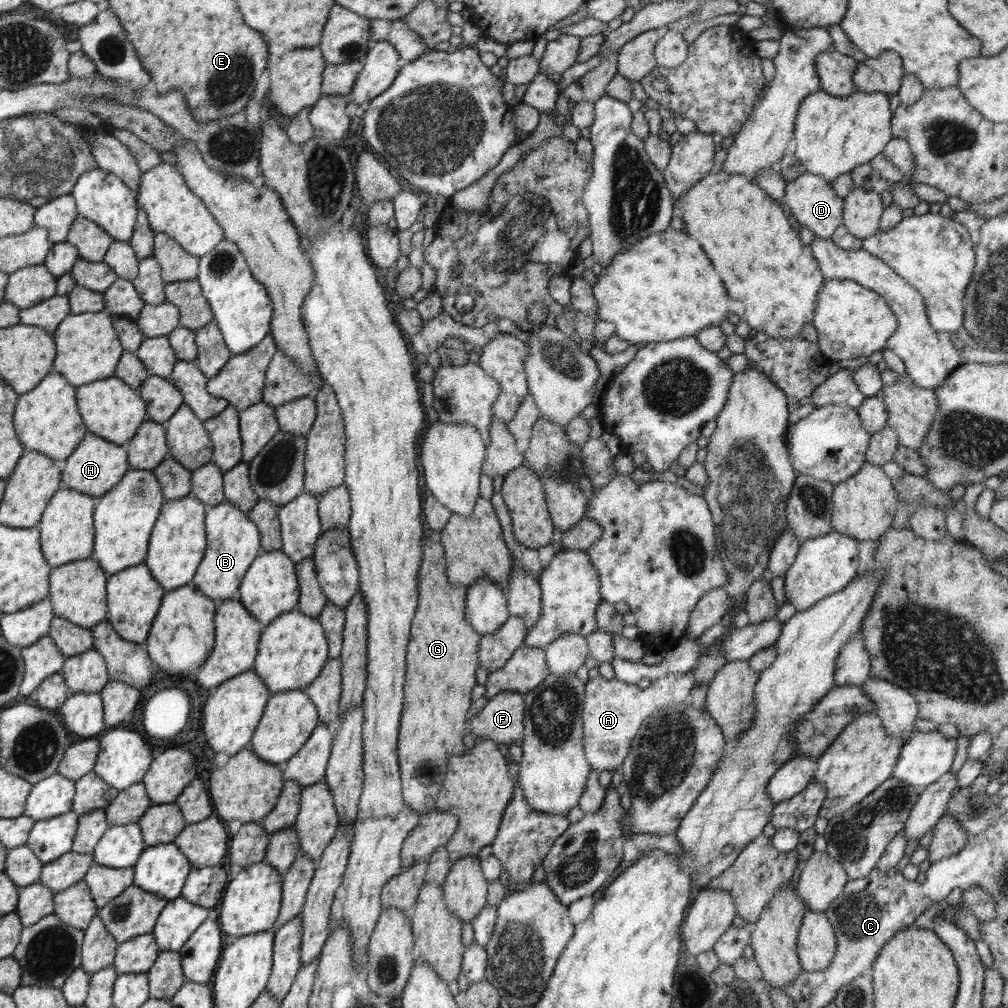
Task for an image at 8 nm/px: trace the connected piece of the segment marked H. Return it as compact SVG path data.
M88 432L82 437L74 452L61 463L62 489L74 489L99 498L118 484L129 469L128 455L121 445L108 442L97 434Z

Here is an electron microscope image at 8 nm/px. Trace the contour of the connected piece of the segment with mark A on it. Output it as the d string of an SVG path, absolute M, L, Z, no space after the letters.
M691 671L686 674L668 675L651 680L650 686L640 689L637 685L626 684L616 678L607 680L601 675L589 679L585 684L585 700L581 717L583 720L583 747L585 757L592 769L616 770L622 766L628 754L632 739L646 717L656 709L664 709L672 704L692 705L690 691L695 678Z

